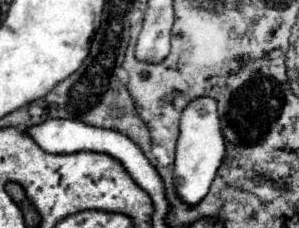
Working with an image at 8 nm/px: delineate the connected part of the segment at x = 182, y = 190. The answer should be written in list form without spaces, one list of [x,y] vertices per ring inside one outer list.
[[[197,98],[185,108],[181,116],[181,134],[177,140],[177,156],[173,170],[175,192],[183,204],[197,206],[197,202],[205,198],[217,174],[217,168],[221,166],[223,156],[225,156],[225,146],[223,146],[219,116],[217,116],[217,102],[213,98]]]

